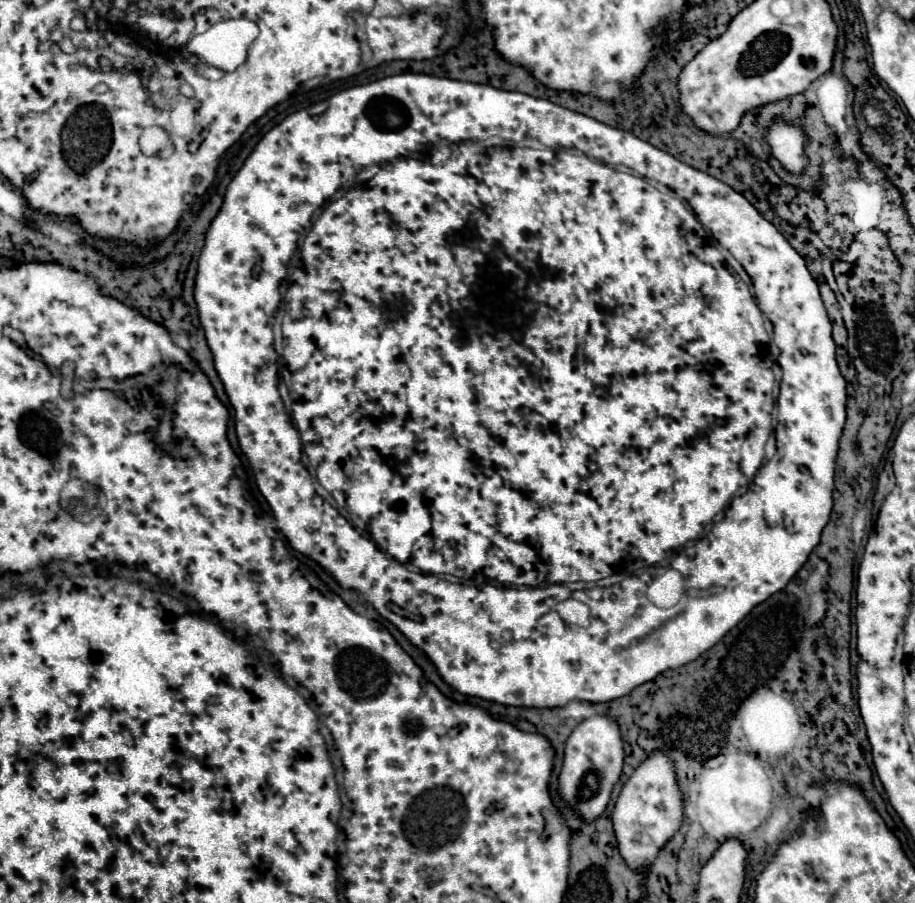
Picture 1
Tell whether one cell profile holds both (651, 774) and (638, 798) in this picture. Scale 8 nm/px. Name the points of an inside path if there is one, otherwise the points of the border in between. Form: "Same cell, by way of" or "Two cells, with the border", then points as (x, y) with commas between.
Same cell, by way of (642, 786)

